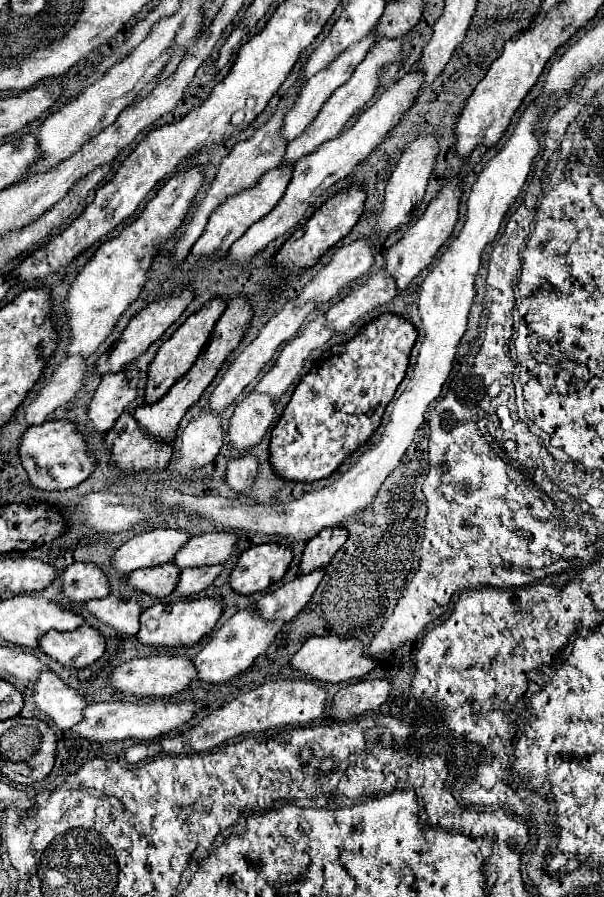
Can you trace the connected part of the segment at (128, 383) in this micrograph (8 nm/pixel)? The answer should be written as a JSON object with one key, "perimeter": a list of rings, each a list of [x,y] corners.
{"perimeter":[[[135,364],[125,366],[115,374],[105,374],[89,404],[89,420],[99,432],[109,432],[111,424],[123,414],[123,410],[137,398],[139,368]]]}

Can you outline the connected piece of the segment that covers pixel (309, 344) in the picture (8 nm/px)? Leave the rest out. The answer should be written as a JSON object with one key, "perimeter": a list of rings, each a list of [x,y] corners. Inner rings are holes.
{"perimeter":[[[325,314],[311,320],[297,338],[289,340],[283,346],[273,368],[259,380],[255,390],[269,394],[275,400],[281,398],[281,394],[285,394],[285,390],[293,384],[293,380],[301,372],[307,356],[313,350],[321,348],[331,336],[333,336],[333,330],[325,326]]]}

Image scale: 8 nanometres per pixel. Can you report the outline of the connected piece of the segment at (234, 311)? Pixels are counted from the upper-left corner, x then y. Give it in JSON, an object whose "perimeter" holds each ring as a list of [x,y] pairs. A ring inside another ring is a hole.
{"perimeter":[[[237,296],[227,304],[223,316],[219,318],[219,322],[215,324],[215,328],[211,332],[207,346],[203,348],[203,352],[199,354],[195,364],[191,366],[191,370],[185,376],[181,376],[161,400],[157,400],[153,404],[143,404],[135,410],[135,416],[139,416],[139,424],[143,424],[147,428],[147,432],[155,432],[155,436],[171,436],[171,440],[175,440],[175,430],[177,430],[183,414],[187,412],[187,408],[191,404],[195,404],[199,400],[203,390],[213,382],[215,374],[221,370],[225,358],[239,346],[239,342],[243,340],[243,336],[247,332],[251,318],[253,318],[253,306],[245,296]]]}

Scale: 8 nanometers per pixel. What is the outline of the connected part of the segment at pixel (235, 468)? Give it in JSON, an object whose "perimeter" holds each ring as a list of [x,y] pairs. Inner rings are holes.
{"perimeter":[[[245,452],[245,454],[239,454],[235,458],[231,458],[227,462],[227,484],[235,490],[235,492],[245,492],[251,488],[251,484],[255,482],[255,476],[257,476],[257,466],[259,466],[259,460],[257,456]]]}

